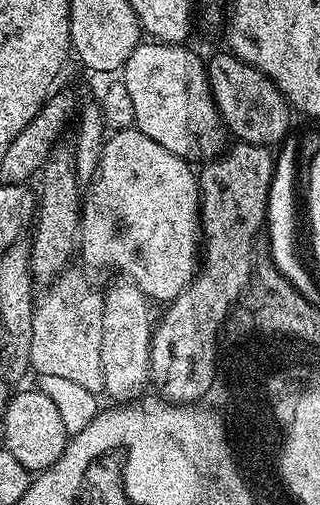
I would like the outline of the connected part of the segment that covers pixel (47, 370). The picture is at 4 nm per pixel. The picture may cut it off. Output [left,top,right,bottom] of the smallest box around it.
[31,270,103,394]

